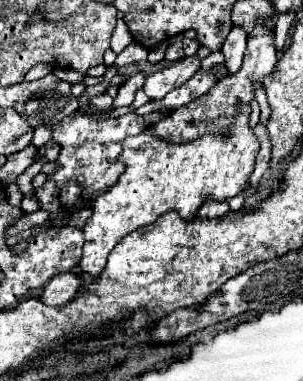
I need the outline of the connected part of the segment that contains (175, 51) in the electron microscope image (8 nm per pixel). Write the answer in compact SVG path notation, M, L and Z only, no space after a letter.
M178 35L170 38L170 45L166 50L165 59L170 62L175 62L183 57L185 57L182 48L182 38L183 36Z

